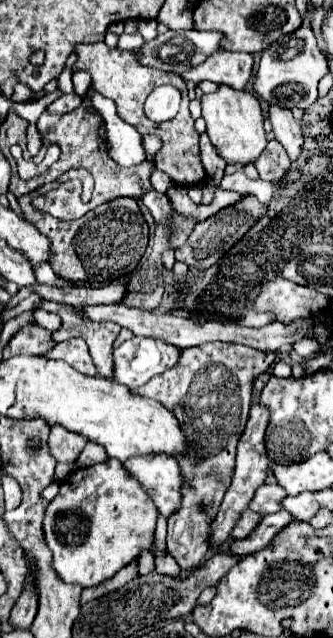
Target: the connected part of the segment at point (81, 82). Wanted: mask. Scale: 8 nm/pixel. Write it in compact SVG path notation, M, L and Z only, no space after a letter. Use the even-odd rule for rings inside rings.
M74 72L72 74L72 80L74 80L74 92L84 98L88 88L90 88L90 76L86 72Z

